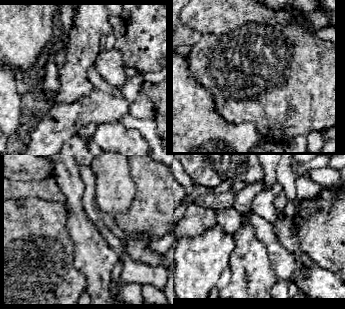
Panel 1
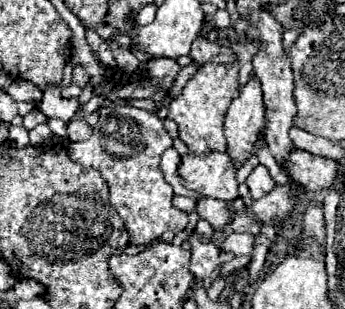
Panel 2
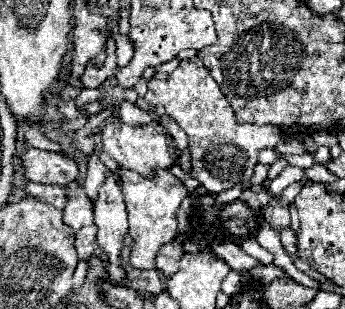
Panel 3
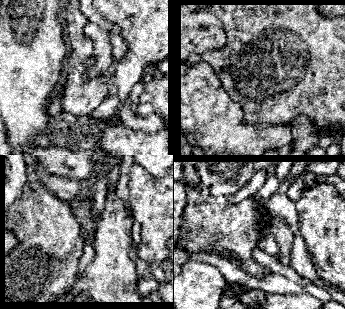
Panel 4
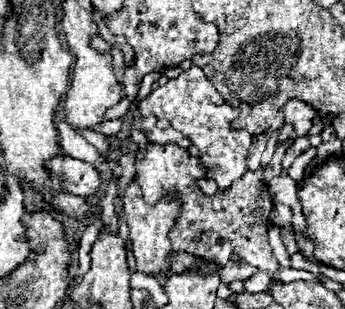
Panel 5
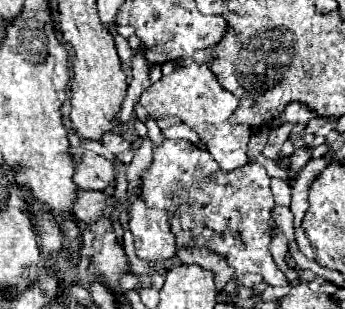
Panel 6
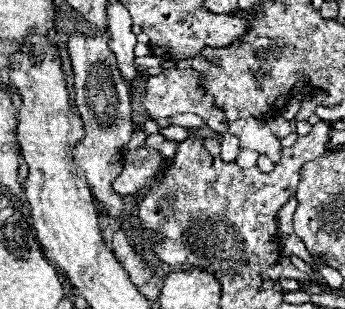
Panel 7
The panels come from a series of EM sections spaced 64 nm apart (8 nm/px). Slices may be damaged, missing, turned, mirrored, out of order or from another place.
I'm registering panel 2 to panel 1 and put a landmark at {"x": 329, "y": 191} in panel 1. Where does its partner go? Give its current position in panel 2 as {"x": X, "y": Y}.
{"x": 29, "y": 76}

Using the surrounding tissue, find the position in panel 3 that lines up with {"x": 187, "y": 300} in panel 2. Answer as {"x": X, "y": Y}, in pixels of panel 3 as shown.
{"x": 129, "y": 15}

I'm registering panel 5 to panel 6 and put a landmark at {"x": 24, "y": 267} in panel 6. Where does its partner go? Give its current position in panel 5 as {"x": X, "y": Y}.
{"x": 23, "y": 275}

